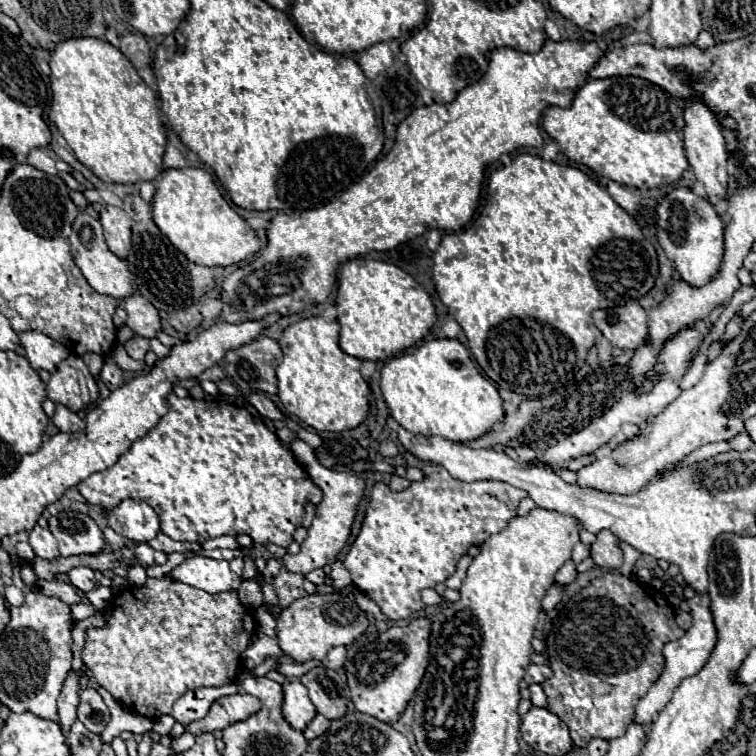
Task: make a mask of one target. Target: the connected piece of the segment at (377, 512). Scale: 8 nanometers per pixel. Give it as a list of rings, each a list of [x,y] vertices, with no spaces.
[[[426,463],[422,473],[422,481],[398,493],[392,493],[386,483],[370,489],[362,529],[344,557],[352,583],[392,621],[406,621],[424,609],[420,591],[452,575],[458,559],[472,545],[500,533],[516,515],[520,499],[526,497],[522,489],[502,481],[458,481],[442,465]]]

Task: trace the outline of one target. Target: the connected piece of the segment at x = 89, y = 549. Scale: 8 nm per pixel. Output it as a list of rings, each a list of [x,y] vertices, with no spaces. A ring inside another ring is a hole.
[[[60,511],[58,515],[48,519],[48,527],[50,533],[56,537],[58,541],[58,549],[62,557],[70,557],[70,555],[94,555],[100,553],[104,547],[104,535],[100,531],[100,527],[94,523],[92,517],[84,515],[84,513],[76,513],[76,511]]]

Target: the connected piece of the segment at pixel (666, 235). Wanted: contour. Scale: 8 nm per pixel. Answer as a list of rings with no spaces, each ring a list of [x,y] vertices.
[[[674,187],[660,199],[656,213],[658,243],[664,249],[666,257],[674,263],[678,275],[694,287],[706,285],[718,273],[724,253],[724,223],[722,217],[716,213],[714,205],[708,199],[698,197],[688,187]]]

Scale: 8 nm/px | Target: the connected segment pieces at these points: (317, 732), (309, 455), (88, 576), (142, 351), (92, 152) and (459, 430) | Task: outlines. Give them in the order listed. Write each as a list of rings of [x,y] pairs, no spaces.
[[[318,713],[318,715],[308,723],[308,727],[306,727],[302,733],[304,733],[304,737],[306,737],[308,741],[312,741],[312,739],[320,737],[328,727],[330,727],[330,721],[328,721],[324,715]]]
[[[300,439],[290,443],[290,447],[292,447],[294,457],[300,461],[300,465],[306,469],[310,479],[322,491],[322,501],[320,501],[320,505],[316,505],[316,515],[314,515],[314,521],[312,521],[312,525],[308,529],[308,537],[300,545],[300,553],[282,557],[282,565],[290,573],[308,575],[314,569],[320,569],[324,565],[332,565],[336,561],[340,549],[346,545],[348,535],[350,535],[350,527],[352,527],[352,521],[354,521],[354,515],[356,515],[356,505],[358,505],[358,501],[360,501],[362,493],[364,493],[364,481],[354,473],[326,469],[324,465],[320,465],[320,461],[314,455],[312,447],[308,447]]]
[[[82,565],[74,567],[74,569],[68,571],[68,577],[70,577],[70,583],[74,587],[78,587],[78,589],[82,589],[86,593],[98,587],[96,581],[94,581],[94,569],[90,569],[90,567],[82,567]]]
[[[132,337],[132,339],[128,339],[128,341],[124,343],[124,349],[126,349],[126,353],[128,353],[132,359],[142,361],[144,355],[146,355],[146,351],[150,349],[150,341],[144,339],[144,337]]]
[[[78,37],[56,43],[50,51],[50,87],[52,105],[48,119],[62,133],[76,159],[86,165],[104,183],[140,183],[152,181],[162,171],[162,153],[166,149],[164,127],[158,119],[156,97],[138,77],[132,63],[106,39]]]
[[[432,339],[408,353],[392,357],[382,367],[380,387],[390,415],[412,433],[468,443],[504,419],[496,385],[478,371],[468,349],[458,339]]]

